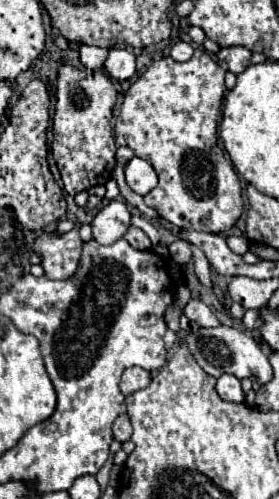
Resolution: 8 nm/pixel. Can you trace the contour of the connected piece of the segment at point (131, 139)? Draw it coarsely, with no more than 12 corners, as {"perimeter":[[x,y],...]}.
{"perimeter":[[203,49],[125,93],[117,145],[149,161],[143,197],[225,233],[241,181],[217,145],[225,71]]}

